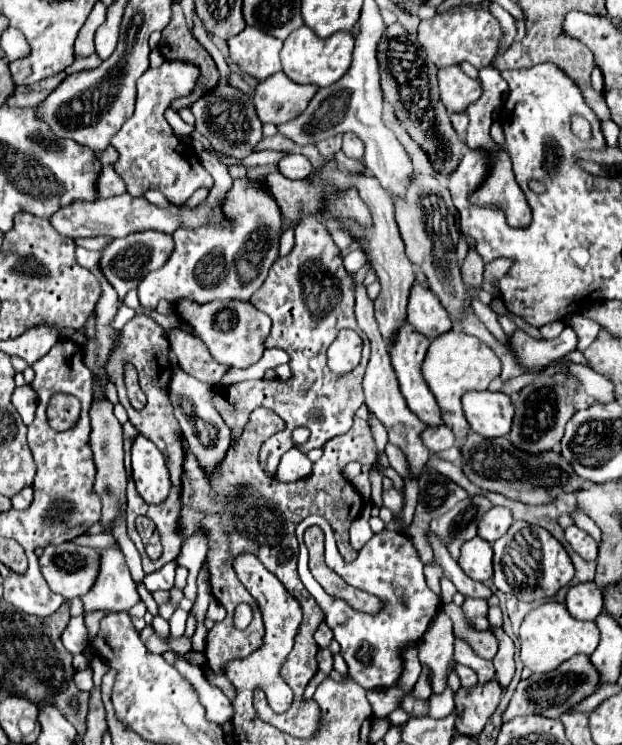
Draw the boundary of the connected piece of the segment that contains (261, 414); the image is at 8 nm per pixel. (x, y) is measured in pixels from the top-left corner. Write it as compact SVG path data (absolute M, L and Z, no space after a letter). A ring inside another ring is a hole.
M264 407L256 408L250 414L242 435L238 439L238 443L228 451L224 463L222 463L222 471L216 479L206 479L198 461L194 459L194 455L188 451L188 445L184 441L184 449L186 449L186 467L184 467L184 477L182 477L182 515L180 515L180 525L182 525L182 533L184 537L190 537L198 527L206 527L208 529L208 537L210 537L210 551L208 551L208 573L210 573L210 587L212 587L212 595L226 607L228 615L222 623L216 623L216 627L212 627L208 631L206 637L206 659L208 665L214 673L222 675L222 667L230 661L230 659L238 659L238 657L248 657L250 653L254 653L256 649L262 647L264 643L264 623L262 623L262 615L258 609L258 603L252 599L252 595L242 587L242 583L238 581L236 573L234 573L234 559L242 553L252 553L256 555L262 565L272 571L282 585L290 591L290 595L298 597L298 603L302 607L304 619L298 627L296 633L296 643L294 649L290 651L290 655L286 657L286 663L282 663L282 679L290 685L290 689L294 691L294 711L302 711L302 693L306 683L314 677L314 673L318 671L316 665L316 653L318 653L318 645L314 641L314 633L318 629L318 625L324 621L324 613L318 607L318 603L314 601L314 597L302 587L302 581L298 579L296 573L296 559L298 559L298 541L294 535L296 525L308 517L308 515L322 515L330 521L332 531L336 535L338 541L338 549L342 553L344 559L356 559L358 551L354 551L350 547L348 541L348 527L350 523L360 515L362 511L362 497L356 493L356 489L352 487L352 483L348 479L344 479L342 469L346 463L350 461L358 461L358 463L374 463L376 459L376 447L374 447L374 439L370 433L370 427L364 419L354 419L354 425L348 433L338 435L336 439L330 439L330 443L324 445L324 453L318 459L318 467L314 467L312 475L308 479L304 479L304 483L278 483L274 481L274 477L266 475L258 462L258 455L262 443L285 427L284 421L273 411ZM240 603L248 603L254 611L254 619L250 623L248 629L238 631L234 627L234 609Z

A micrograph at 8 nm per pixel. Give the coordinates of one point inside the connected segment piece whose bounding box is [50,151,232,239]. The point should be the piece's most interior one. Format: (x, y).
(118, 216)

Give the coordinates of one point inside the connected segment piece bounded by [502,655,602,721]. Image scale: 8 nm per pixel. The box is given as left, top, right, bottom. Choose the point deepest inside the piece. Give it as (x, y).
(557, 692)

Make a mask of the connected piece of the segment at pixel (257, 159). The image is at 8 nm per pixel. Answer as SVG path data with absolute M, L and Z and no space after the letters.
M258 151L258 153L252 153L248 159L244 159L240 165L268 165L268 163L278 163L286 153L284 151Z

